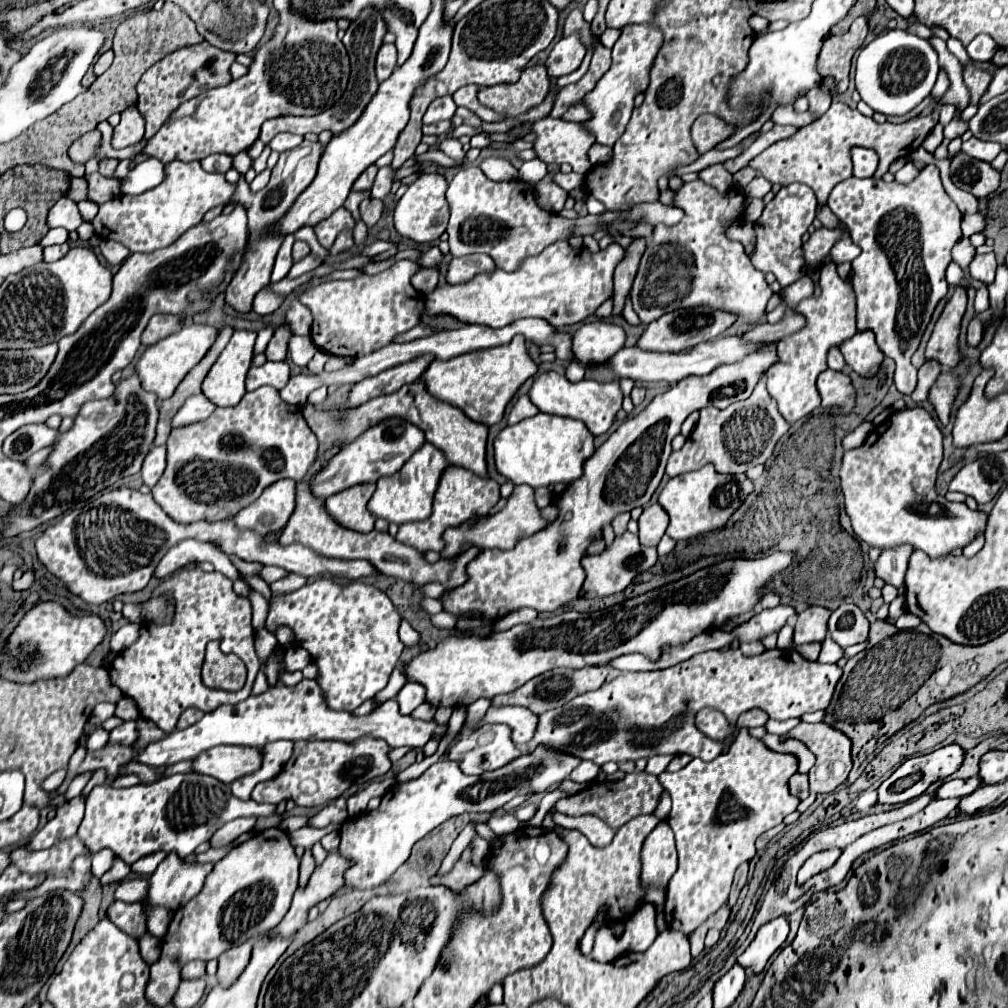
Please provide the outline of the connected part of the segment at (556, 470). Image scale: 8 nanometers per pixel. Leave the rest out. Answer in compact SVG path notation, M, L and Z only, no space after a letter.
M539 412L501 430L495 440L495 464L505 478L513 480L513 484L529 484L531 488L559 482L569 484L579 478L581 464L595 452L593 440L595 436L583 426L583 422Z

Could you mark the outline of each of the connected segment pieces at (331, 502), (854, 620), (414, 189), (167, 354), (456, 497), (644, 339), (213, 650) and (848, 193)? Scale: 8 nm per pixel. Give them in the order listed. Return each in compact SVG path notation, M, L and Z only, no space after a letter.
M357 484L357 486L351 486L351 488L347 488L347 490L343 490L343 492L335 494L335 496L331 496L331 498L327 498L327 500L325 500L325 510L327 510L341 526L345 526L345 528L349 528L349 530L355 530L355 532L371 532L375 518L373 518L373 516L369 514L369 510L367 510L367 500L371 498L373 490L375 490L375 484Z
M853 602L841 604L837 610L833 610L829 618L829 634L843 648L859 644L867 640L869 620Z
M423 174L419 176L407 192L401 196L397 208L395 208L395 230L401 236L407 236L415 242L431 242L437 240L449 220L449 206L445 200L445 190L447 190L447 180L441 174Z
M185 324L179 332L151 344L145 348L145 352L139 356L137 364L135 364L135 374L141 380L143 390L147 392L155 392L157 398L163 402L167 398L173 396L175 388L179 386L179 382L185 378L185 374L205 356L205 352L211 348L211 344L215 342L215 334L217 328L213 326L205 326L205 324Z
M447 466L441 474L439 488L437 488L435 498L433 498L433 514L423 522L401 524L395 538L403 544L415 546L419 552L425 552L425 550L439 552L443 548L441 534L445 528L459 526L469 518L487 514L499 502L499 498L501 498L499 496L499 484L495 480L483 480L477 474L473 474L471 470L465 470L461 466Z
M709 306L699 308L683 308L675 312L663 314L659 320L647 324L643 334L637 340L637 348L647 352L683 352L701 342L709 342L723 334L735 322L735 314L727 314L723 310L713 310Z
M217 642L207 646L207 656L203 664L203 682L209 688L223 688L223 690L239 690L245 684L245 664L235 654L223 654Z
M929 164L923 168L923 172L911 182L911 184L897 184L897 182L883 182L883 180L875 180L875 178L865 178L865 180L859 180L859 178L847 178L843 182L839 182L833 192L829 194L829 200L827 200L829 208L833 210L833 214L843 222L847 224L849 232L851 232L851 240L861 248L861 254L853 260L853 276L851 276L851 284L855 288L855 294L857 294L857 328L859 330L867 330L871 328L875 332L875 338L877 338L877 344L881 348L881 352L889 358L895 360L896 369L894 373L894 384L898 391L904 395L911 395L915 386L917 385L917 369L911 366L911 356L913 352L917 350L919 342L921 342L921 336L931 320L931 314L937 306L937 302L947 294L947 282L945 282L945 268L949 266L951 262L951 248L955 246L955 242L962 238L961 222L963 215L957 206L953 204L953 200L947 196L943 184L941 184L941 178L939 178L939 168L935 164Z

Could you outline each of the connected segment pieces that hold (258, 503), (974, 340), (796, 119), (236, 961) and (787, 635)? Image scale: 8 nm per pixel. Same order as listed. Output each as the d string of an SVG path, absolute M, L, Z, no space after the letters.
M291 478L273 482L251 506L239 510L239 514L233 518L235 526L241 530L253 530L255 534L285 528L295 510L295 486L297 482Z
M973 318L967 328L967 344L979 344L981 336L983 336L983 322Z
M787 104L785 106L779 106L773 114L771 114L771 120L775 125L793 125L798 128L804 127L807 124L817 120L818 116L811 114L809 111L799 113L794 109L793 104Z
M255 938L247 940L245 944L239 944L219 956L219 970L217 970L217 980L221 986L231 986L235 978L247 968L247 962L251 960L251 946Z
M786 624L778 633L776 647L780 650L791 649L794 629Z

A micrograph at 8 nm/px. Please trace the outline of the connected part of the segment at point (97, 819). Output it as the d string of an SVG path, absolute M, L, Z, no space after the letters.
M173 774L153 784L135 784L129 788L95 786L87 796L85 818L79 824L79 838L91 852L111 848L127 864L137 858L163 850L189 856L199 844L207 842L215 830L239 816L277 816L277 806L243 802L233 796L229 784L223 784L205 774Z

